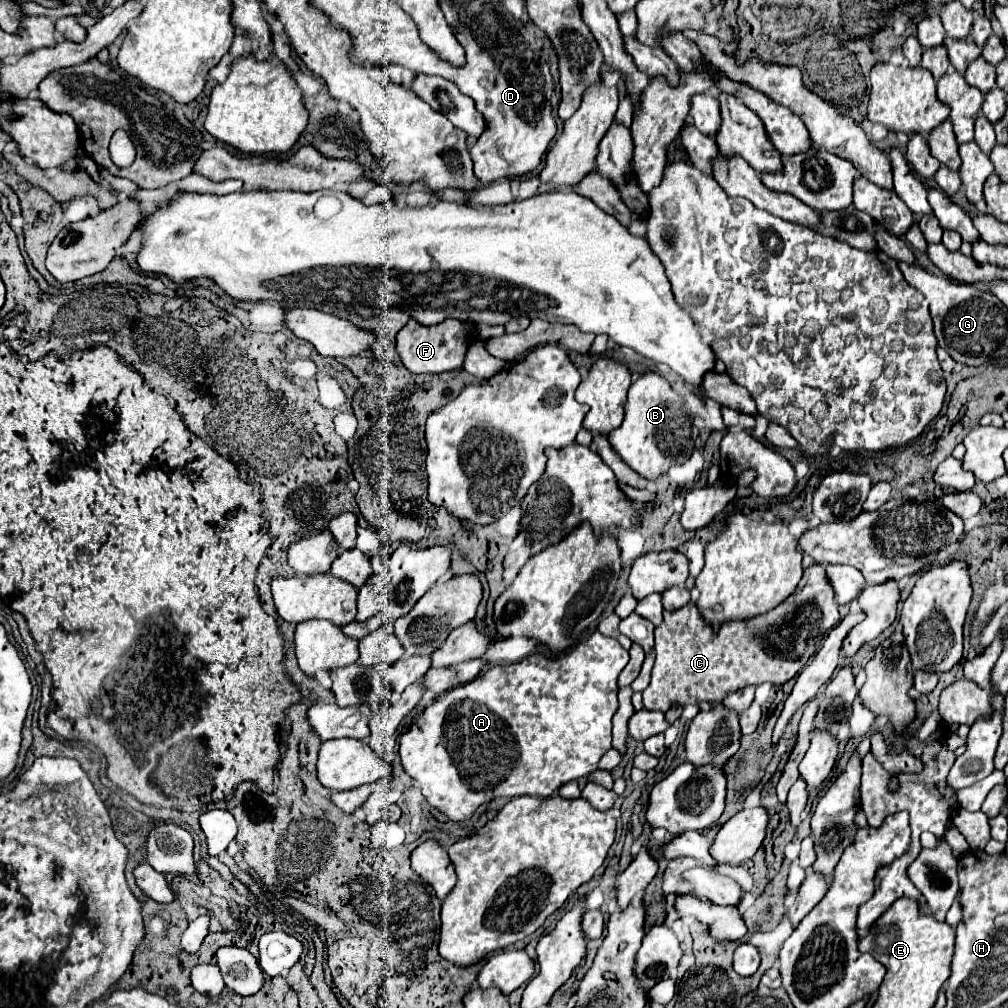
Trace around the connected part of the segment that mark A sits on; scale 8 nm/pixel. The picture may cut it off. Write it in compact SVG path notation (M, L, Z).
M594 632L588 640L580 642L578 648L574 648L572 652L564 654L564 656L544 656L544 654L532 654L520 662L514 664L496 664L490 666L482 676L456 686L452 690L448 690L446 694L442 694L434 704L430 704L428 708L424 708L424 712L412 722L410 730L406 734L400 736L400 762L406 770L406 774L418 784L418 788L422 790L426 802L440 810L442 814L446 814L452 822L464 822L470 820L472 814L478 810L480 804L488 802L490 798L486 794L494 794L494 798L500 796L542 796L548 798L552 796L560 786L568 784L570 780L578 780L582 776L588 776L590 772L594 772L598 768L598 760L600 756L612 748L612 716L618 708L618 676L624 670L628 662L628 650L624 650L618 640L602 636L600 632Z

